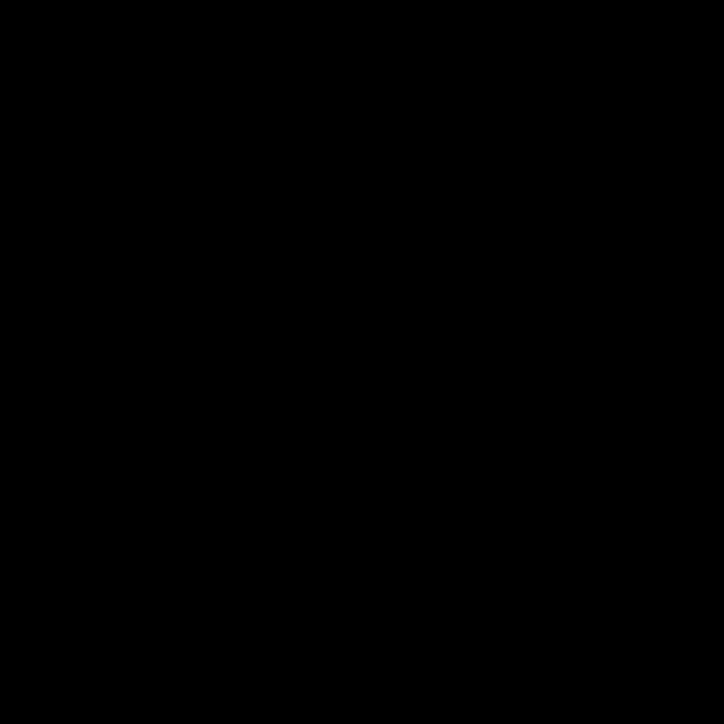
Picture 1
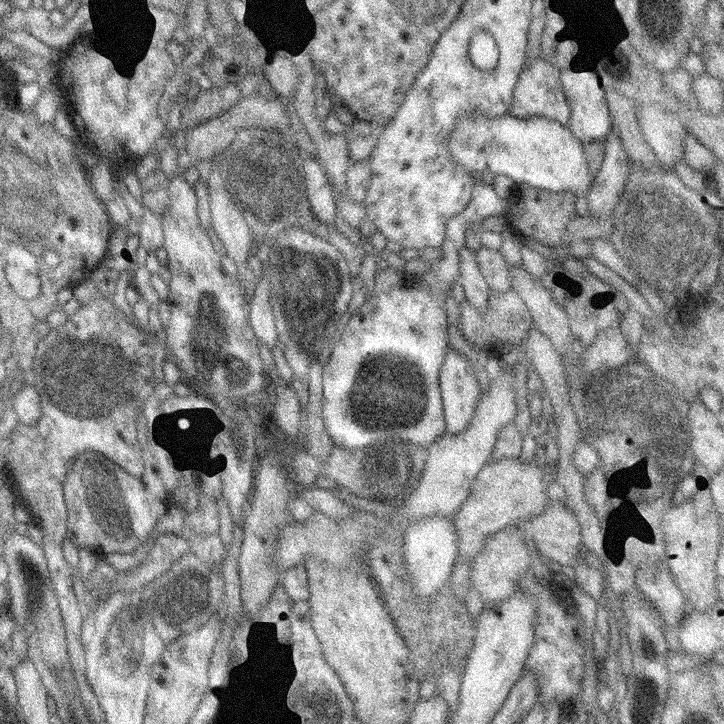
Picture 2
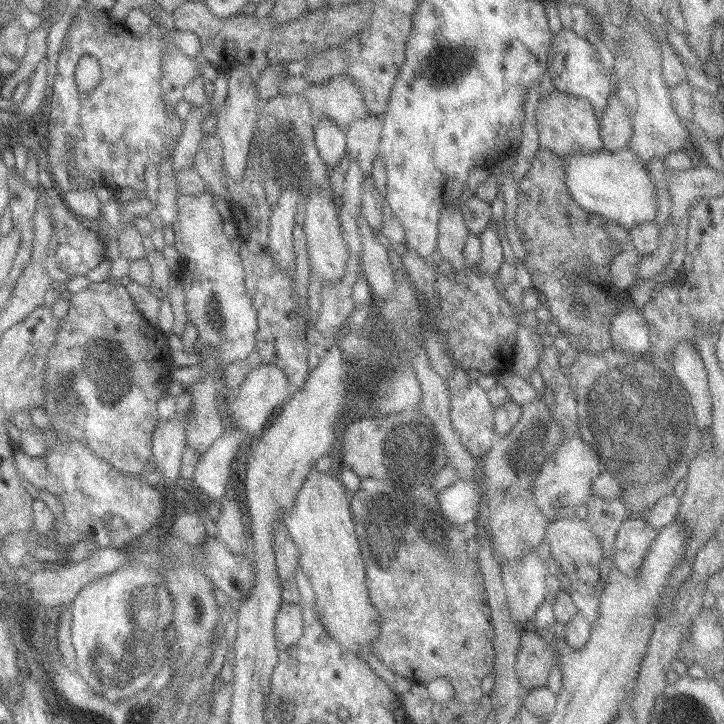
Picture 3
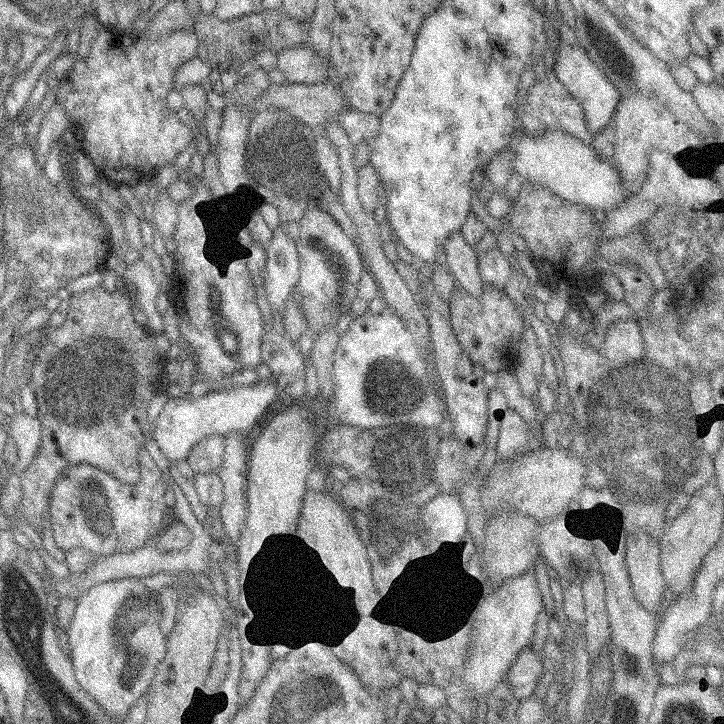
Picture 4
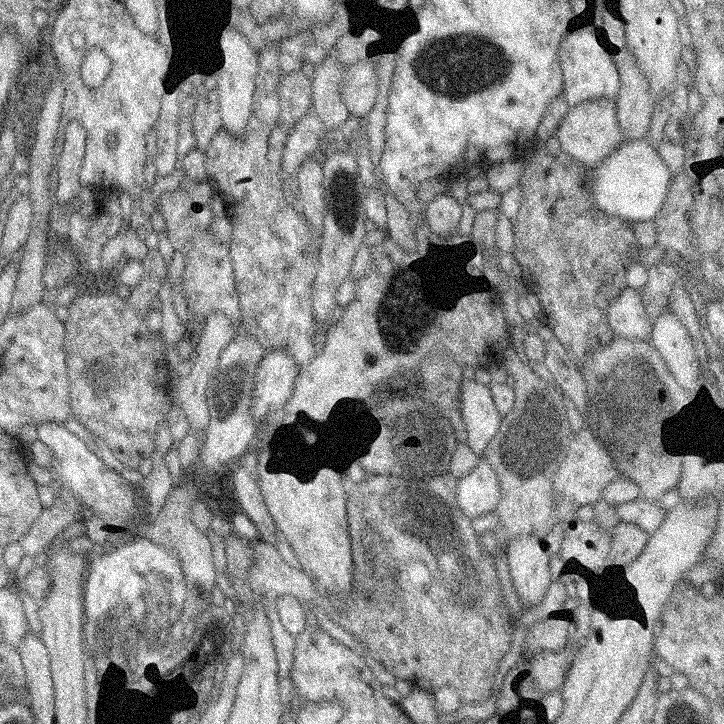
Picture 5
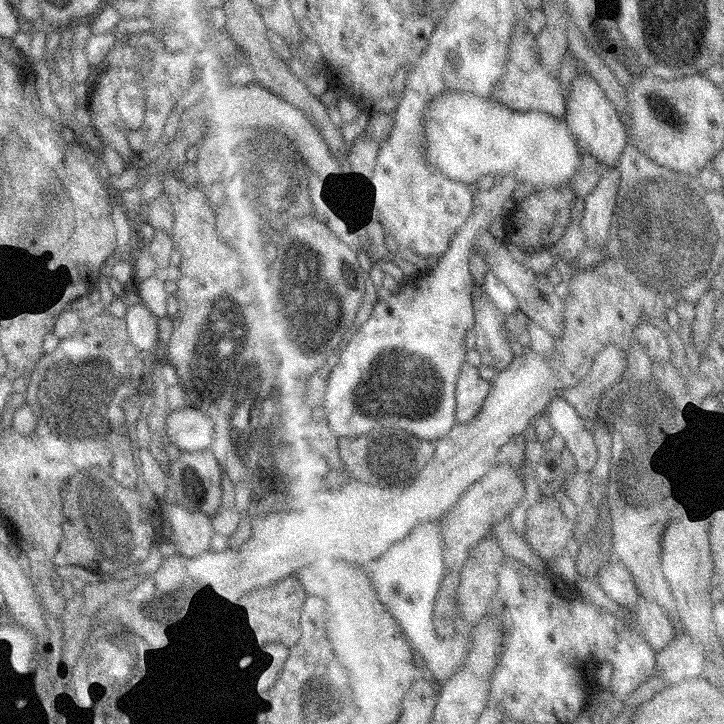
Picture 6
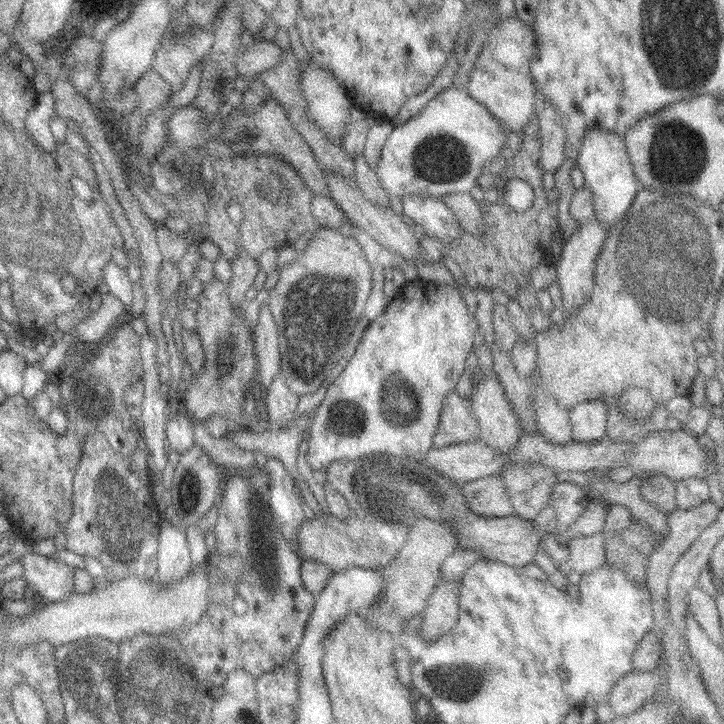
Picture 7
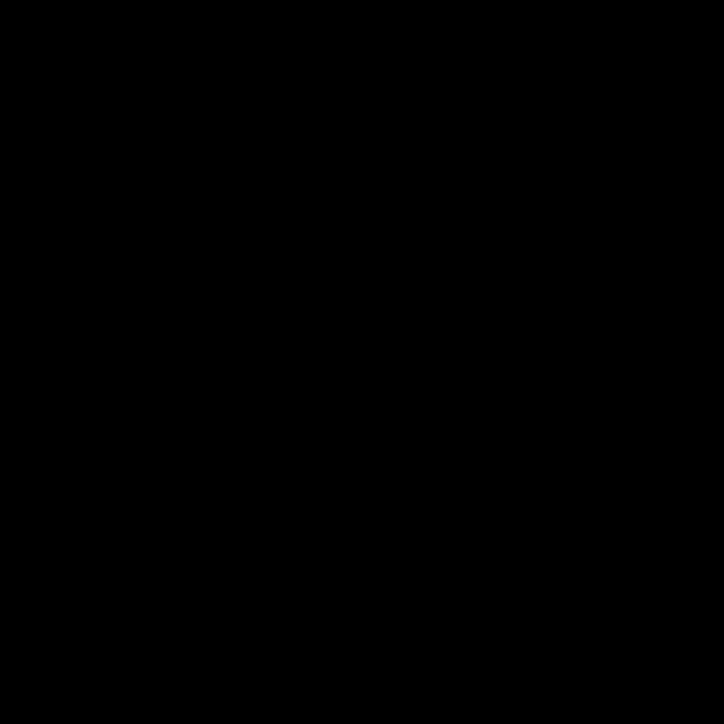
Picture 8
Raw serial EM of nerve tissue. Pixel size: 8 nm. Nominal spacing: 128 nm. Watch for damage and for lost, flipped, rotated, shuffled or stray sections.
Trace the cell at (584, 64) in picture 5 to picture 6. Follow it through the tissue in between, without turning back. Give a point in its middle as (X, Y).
(592, 120)

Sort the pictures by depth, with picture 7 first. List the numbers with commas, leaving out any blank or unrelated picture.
7, 6, 2, 4, 3, 5

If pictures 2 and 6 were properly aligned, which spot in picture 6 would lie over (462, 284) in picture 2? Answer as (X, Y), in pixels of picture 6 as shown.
(468, 296)

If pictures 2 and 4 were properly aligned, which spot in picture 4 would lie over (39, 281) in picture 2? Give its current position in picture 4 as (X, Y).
(39, 287)

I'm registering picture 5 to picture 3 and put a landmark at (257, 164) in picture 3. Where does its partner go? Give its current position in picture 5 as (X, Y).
(252, 148)

